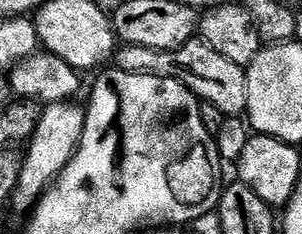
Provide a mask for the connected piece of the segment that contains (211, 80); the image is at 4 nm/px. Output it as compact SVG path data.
M202 39L190 40L174 51L150 51L150 47L124 45L114 61L124 72L173 77L175 81L181 81L203 104L218 107L225 118L232 119L239 113L241 116L248 108L248 74L245 66L230 63L226 55L218 55L218 51L214 51L214 47Z

